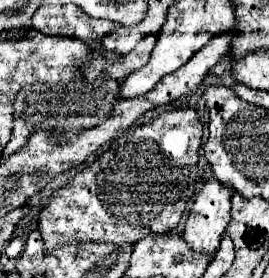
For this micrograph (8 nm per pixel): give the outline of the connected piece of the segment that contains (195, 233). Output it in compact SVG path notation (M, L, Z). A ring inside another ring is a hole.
M209 179L193 201L183 239L195 253L211 257L219 249L221 235L231 219L231 195L231 187Z

